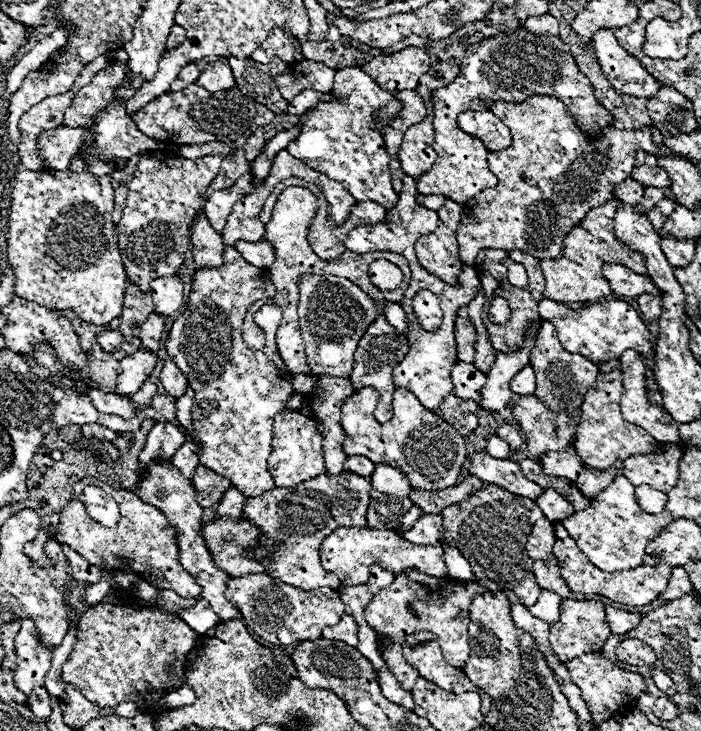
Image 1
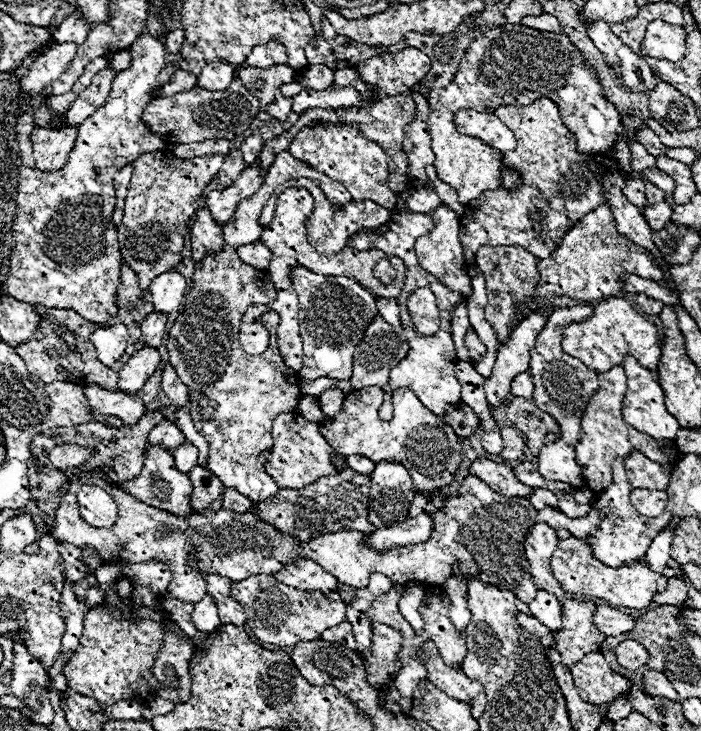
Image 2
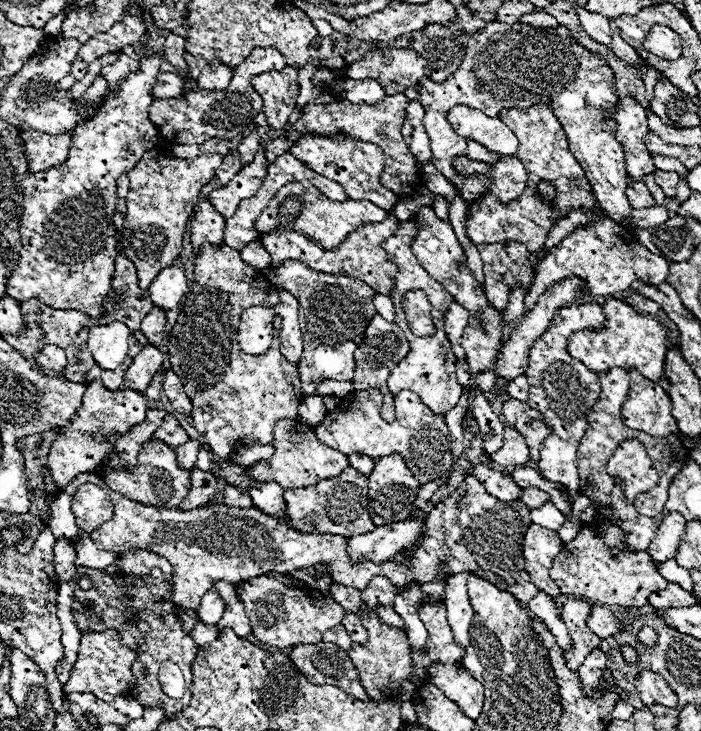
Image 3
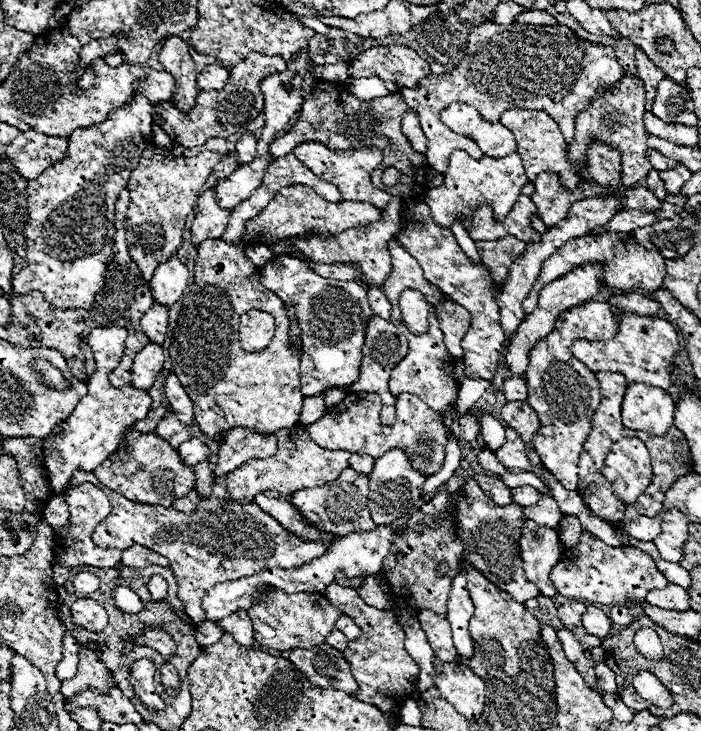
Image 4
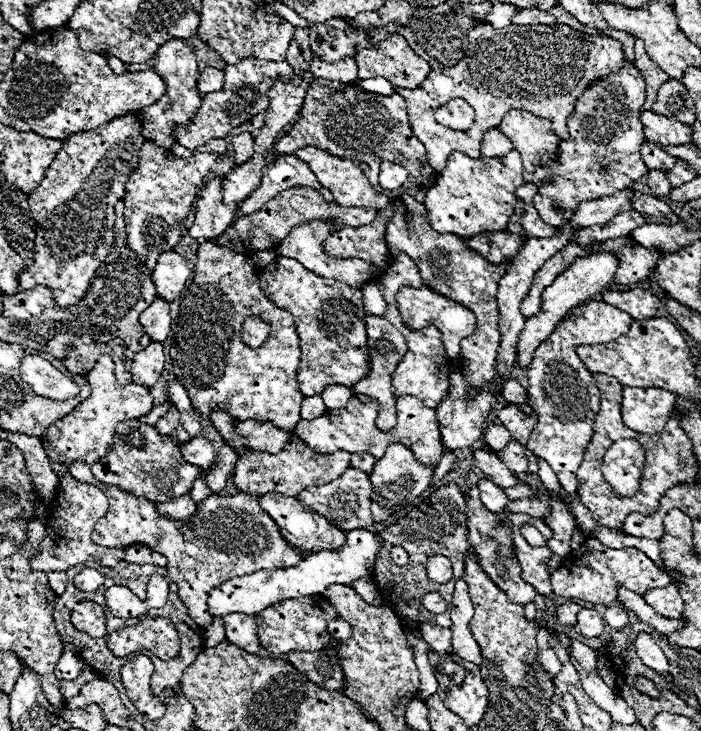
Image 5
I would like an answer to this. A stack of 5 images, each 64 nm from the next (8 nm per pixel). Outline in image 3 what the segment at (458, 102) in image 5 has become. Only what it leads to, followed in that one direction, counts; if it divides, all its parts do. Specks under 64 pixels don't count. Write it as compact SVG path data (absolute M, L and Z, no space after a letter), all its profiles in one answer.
M456 106L448 112L448 122L452 128L470 140L484 144L488 150L496 150L502 156L512 156L516 152L518 140L498 118L490 118L480 110L468 106Z

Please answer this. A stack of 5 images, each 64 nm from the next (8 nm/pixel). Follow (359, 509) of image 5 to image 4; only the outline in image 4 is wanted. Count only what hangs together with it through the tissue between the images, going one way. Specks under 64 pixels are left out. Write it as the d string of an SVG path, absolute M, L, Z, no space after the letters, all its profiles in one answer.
M350 466L342 472L342 476L344 478L338 478L330 484L302 488L302 490L290 494L288 498L308 524L316 524L324 532L336 532L338 536L346 536L350 532L370 532L370 528L374 528L374 522L372 522L372 516L368 510L368 484L370 484L370 480L366 474L358 474Z

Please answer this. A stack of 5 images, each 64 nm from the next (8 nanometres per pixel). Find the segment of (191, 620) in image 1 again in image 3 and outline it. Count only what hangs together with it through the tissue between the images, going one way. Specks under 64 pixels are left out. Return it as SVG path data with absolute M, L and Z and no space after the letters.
M208 590L200 602L198 612L196 612L198 622L202 622L206 626L216 626L218 620L222 618L222 614L224 614L224 602L218 598L218 594Z

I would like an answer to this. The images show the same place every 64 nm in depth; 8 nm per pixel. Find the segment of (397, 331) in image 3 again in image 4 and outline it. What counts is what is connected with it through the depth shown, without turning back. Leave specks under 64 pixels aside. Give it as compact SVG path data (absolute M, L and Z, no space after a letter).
M372 316L366 326L366 342L362 346L362 362L360 362L360 376L350 386L354 392L376 392L382 398L382 412L380 422L386 426L392 426L396 422L396 396L388 390L388 380L392 368L408 354L408 340L402 336L398 326L394 326L388 320L382 320L380 316Z

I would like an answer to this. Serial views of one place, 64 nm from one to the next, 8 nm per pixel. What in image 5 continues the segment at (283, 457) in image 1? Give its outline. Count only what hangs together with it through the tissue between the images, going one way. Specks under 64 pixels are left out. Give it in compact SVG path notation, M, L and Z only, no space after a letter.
M297 435L289 444L289 451L285 448L278 454L268 452L250 452L244 450L236 468L234 468L234 486L242 494L262 496L268 492L278 492L282 496L298 496L302 490L310 486L322 486L336 480L346 468L350 468L350 454L348 452L334 452L334 454L320 454L304 443Z

